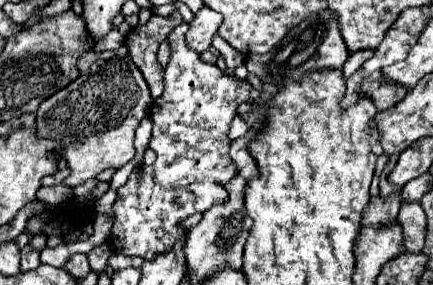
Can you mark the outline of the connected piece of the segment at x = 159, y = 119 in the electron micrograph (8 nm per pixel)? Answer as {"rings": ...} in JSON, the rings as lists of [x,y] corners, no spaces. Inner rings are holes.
{"rings":[[[180,23],[168,35],[172,57],[164,73],[164,93],[154,99],[150,109],[152,139],[150,149],[156,151],[154,165],[140,165],[118,189],[114,203],[114,227],[110,247],[114,253],[138,255],[152,261],[168,253],[186,237],[182,221],[194,213],[204,213],[216,203],[228,201],[226,183],[238,175],[228,153],[230,123],[240,103],[250,99],[252,85],[226,75],[216,65],[206,63],[186,45],[188,23]]]}

